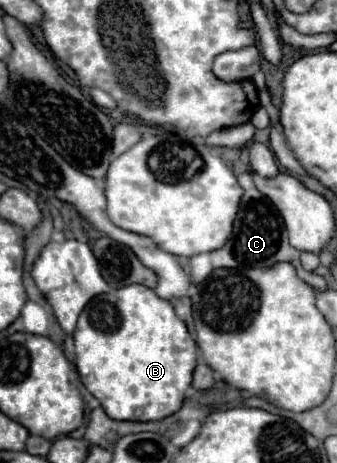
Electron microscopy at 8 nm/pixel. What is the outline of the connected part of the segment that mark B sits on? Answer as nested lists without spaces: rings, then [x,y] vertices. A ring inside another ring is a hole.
[[[141,284],[123,286],[107,294],[95,296],[79,316],[73,332],[75,361],[81,382],[101,402],[107,416],[113,420],[163,420],[177,412],[183,404],[185,390],[191,386],[197,366],[197,346],[183,320],[177,318],[173,304],[159,298],[151,288]]]

